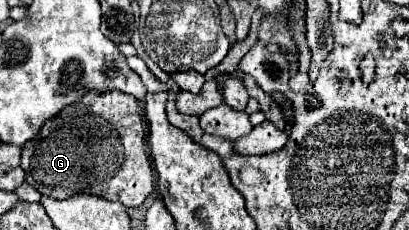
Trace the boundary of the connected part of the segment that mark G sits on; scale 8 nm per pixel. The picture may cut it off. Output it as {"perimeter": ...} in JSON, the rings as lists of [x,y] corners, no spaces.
{"perimeter":[[[91,90],[91,92],[87,92],[87,94],[83,96],[83,100],[79,100],[79,102],[75,102],[75,104],[63,108],[55,118],[49,118],[49,120],[43,124],[39,136],[37,136],[35,140],[27,142],[27,146],[23,148],[21,168],[25,170],[25,180],[27,180],[37,192],[41,192],[41,194],[45,194],[45,196],[69,198],[69,196],[73,196],[73,194],[87,192],[87,194],[101,196],[101,198],[105,198],[105,200],[119,200],[119,202],[121,202],[123,206],[127,206],[127,208],[129,208],[129,206],[139,206],[139,204],[151,194],[151,190],[153,190],[153,168],[151,168],[151,158],[149,158],[149,154],[147,154],[145,136],[147,136],[147,134],[145,134],[143,116],[141,116],[141,110],[139,110],[139,104],[137,104],[135,98],[131,98],[131,96],[123,94],[123,92],[107,92],[107,94],[103,94],[103,92]]]}

